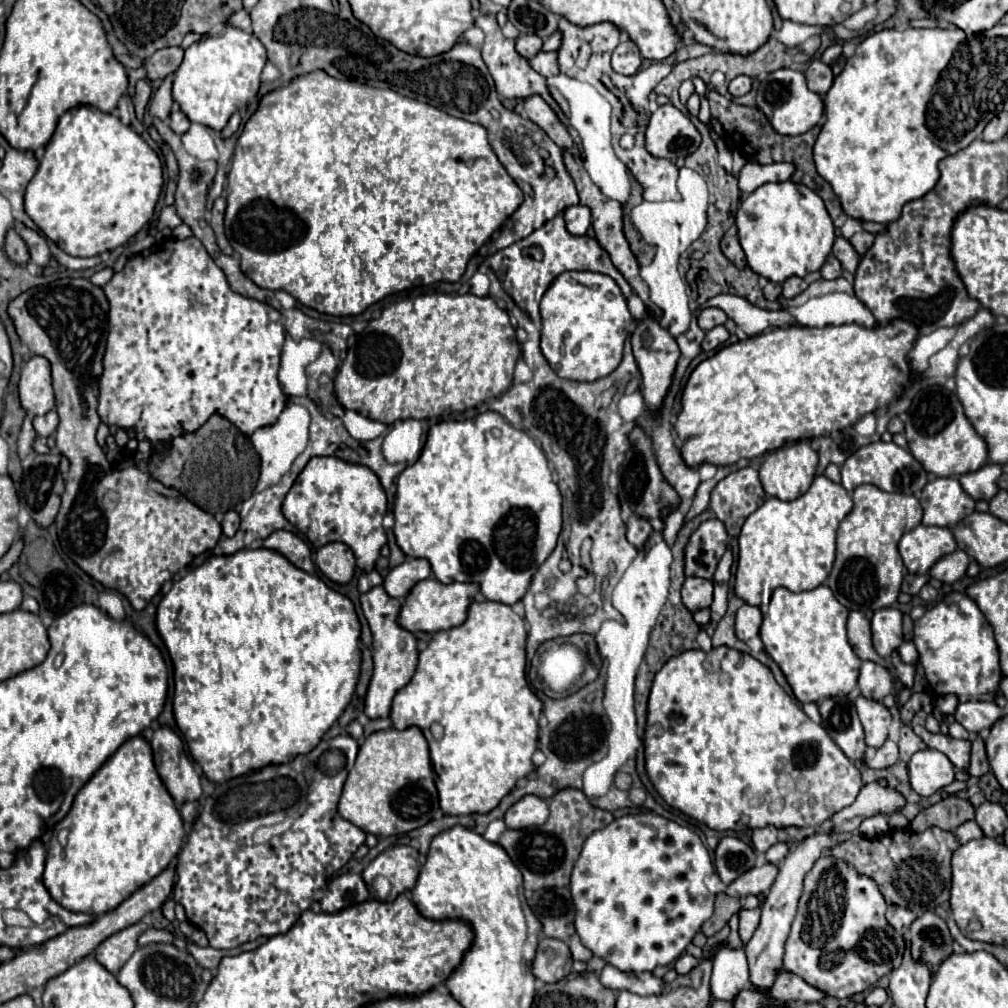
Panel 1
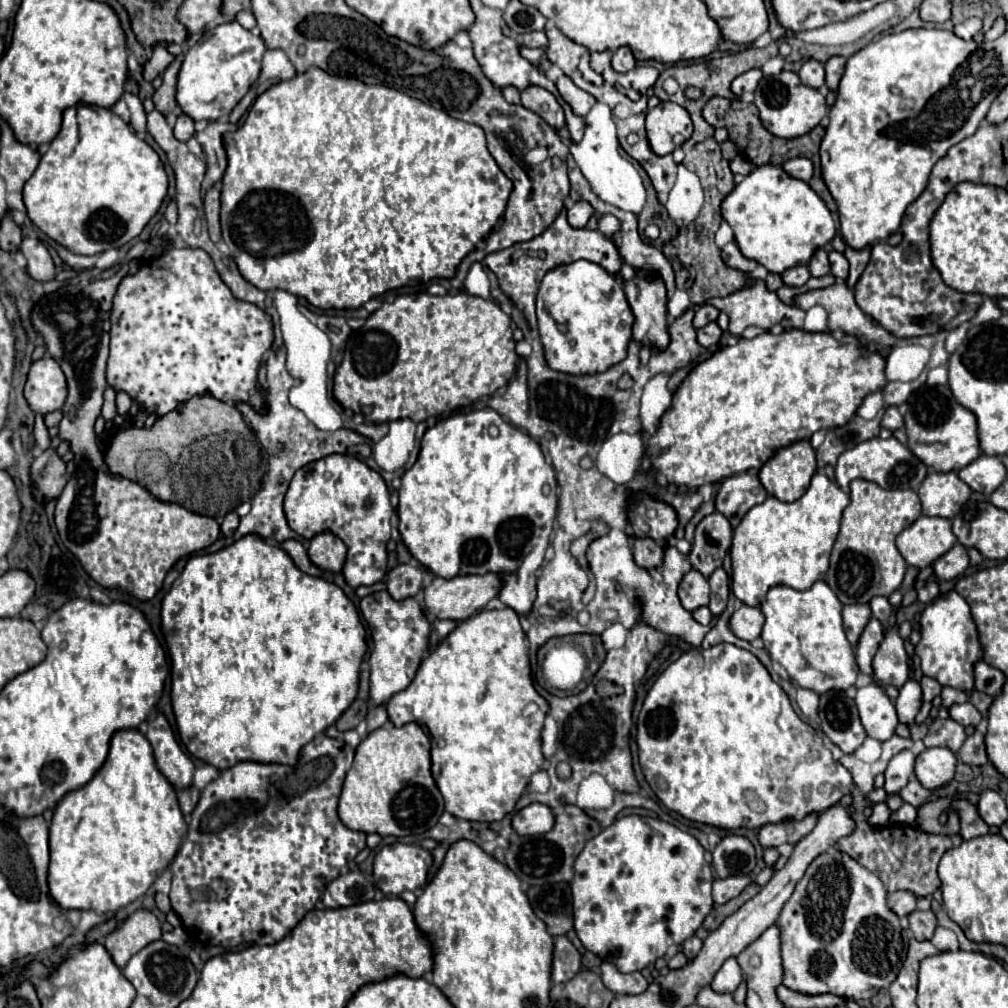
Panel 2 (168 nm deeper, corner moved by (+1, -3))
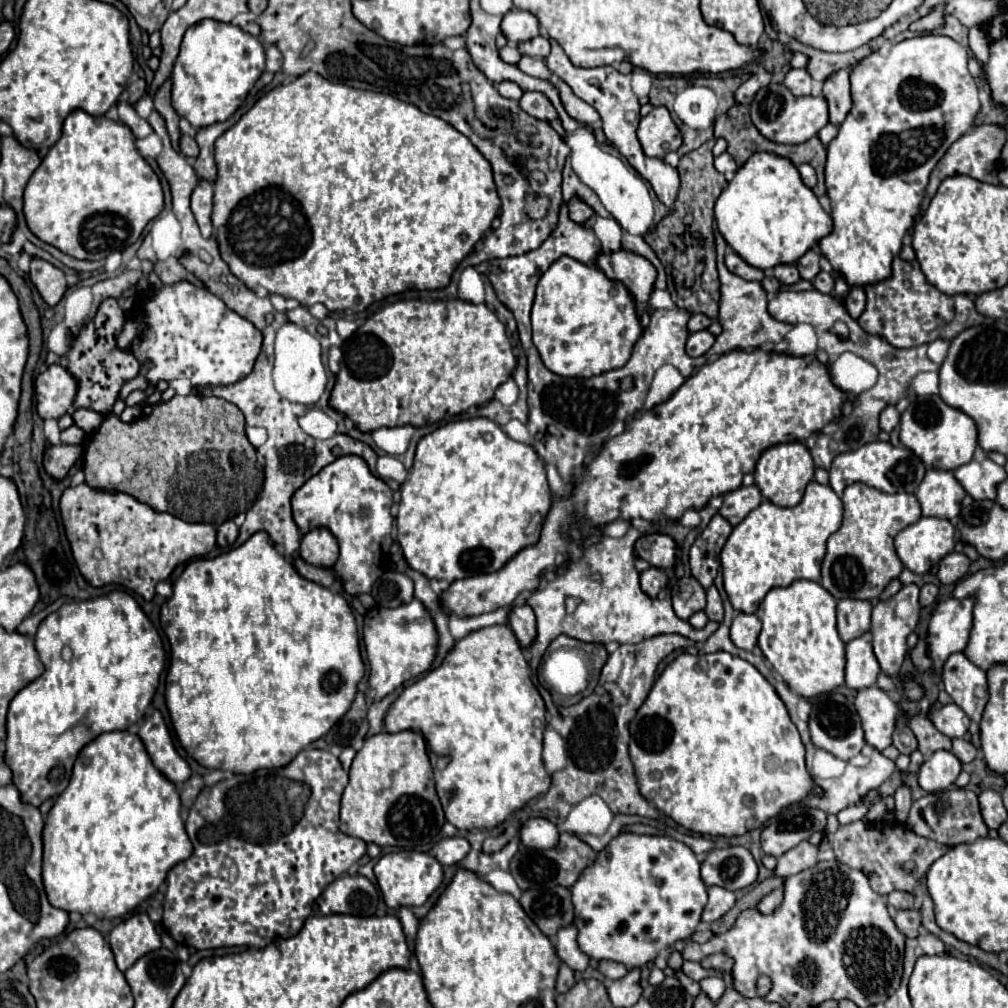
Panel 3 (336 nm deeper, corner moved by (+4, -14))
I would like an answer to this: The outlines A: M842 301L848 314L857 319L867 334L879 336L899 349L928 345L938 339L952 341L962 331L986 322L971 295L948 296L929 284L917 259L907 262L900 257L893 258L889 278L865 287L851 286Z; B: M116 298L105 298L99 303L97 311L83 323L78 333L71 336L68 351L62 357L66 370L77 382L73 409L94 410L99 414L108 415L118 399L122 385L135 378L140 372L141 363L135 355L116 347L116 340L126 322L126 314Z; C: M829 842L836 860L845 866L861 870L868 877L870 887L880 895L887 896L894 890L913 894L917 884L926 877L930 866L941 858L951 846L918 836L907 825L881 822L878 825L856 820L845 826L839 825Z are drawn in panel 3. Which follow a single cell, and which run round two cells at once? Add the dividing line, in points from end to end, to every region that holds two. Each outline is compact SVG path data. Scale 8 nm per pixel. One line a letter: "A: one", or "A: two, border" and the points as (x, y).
A: two, border (863, 287), (865, 304), (857, 319)
B: one
C: one

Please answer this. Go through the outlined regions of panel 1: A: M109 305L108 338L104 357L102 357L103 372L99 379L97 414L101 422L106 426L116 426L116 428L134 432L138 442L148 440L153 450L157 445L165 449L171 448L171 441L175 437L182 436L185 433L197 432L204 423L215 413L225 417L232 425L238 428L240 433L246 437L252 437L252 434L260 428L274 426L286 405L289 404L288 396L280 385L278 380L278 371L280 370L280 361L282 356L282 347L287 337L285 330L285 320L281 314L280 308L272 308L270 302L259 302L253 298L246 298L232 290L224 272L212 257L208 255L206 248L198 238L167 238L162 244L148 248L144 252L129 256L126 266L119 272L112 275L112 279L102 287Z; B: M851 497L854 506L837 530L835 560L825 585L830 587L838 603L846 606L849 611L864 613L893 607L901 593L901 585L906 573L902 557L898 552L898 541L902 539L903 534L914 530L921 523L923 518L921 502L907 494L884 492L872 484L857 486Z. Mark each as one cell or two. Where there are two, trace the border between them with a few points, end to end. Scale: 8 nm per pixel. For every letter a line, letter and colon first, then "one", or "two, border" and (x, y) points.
A: one
B: one

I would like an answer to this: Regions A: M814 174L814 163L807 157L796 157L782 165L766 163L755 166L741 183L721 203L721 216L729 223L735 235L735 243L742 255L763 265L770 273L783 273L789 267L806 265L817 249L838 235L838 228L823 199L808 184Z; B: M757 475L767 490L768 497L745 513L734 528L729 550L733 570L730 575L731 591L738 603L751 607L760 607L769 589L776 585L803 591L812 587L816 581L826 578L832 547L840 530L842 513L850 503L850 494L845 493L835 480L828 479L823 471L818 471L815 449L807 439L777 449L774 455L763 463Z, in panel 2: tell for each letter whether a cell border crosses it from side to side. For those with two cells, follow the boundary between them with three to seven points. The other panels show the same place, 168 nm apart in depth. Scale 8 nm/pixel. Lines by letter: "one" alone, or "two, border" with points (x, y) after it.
A: two, border (782, 165), (789, 174), (807, 182)
B: two, border (817, 471), (812, 475), (808, 486), (799, 498), (784, 501), (774, 495), (768, 496)

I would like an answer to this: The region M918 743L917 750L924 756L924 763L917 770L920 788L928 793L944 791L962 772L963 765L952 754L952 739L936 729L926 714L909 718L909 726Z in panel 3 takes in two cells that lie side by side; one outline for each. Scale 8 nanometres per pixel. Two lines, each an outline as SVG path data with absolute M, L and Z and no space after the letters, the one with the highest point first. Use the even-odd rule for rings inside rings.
M916 714L909 718L909 726L918 743L917 750L922 753L924 759L938 750L951 751L952 739L936 729L932 720L926 714Z
M938 750L930 758L924 759L917 770L918 784L928 793L944 791L955 784L963 770L963 765L951 751Z

